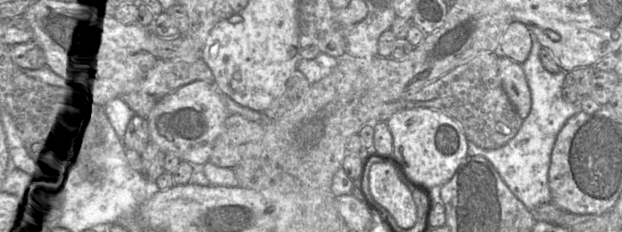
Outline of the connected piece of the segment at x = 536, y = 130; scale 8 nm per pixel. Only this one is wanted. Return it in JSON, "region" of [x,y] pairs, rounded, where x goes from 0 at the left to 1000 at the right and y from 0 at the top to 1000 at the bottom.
{"region":[[[852,134],[855,203],[839,293],[854,397],[854,474],[831,578],[812,625],[801,642],[777,642],[752,608],[752,668],[777,672],[799,733],[822,828],[852,905],[863,888],[886,871],[883,806],[883,720],[886,659],[894,591],[915,509],[936,478],[934,418],[921,444],[908,440],[904,422],[910,306],[884,315],[871,280],[868,254],[868,194],[862,151]]]}

